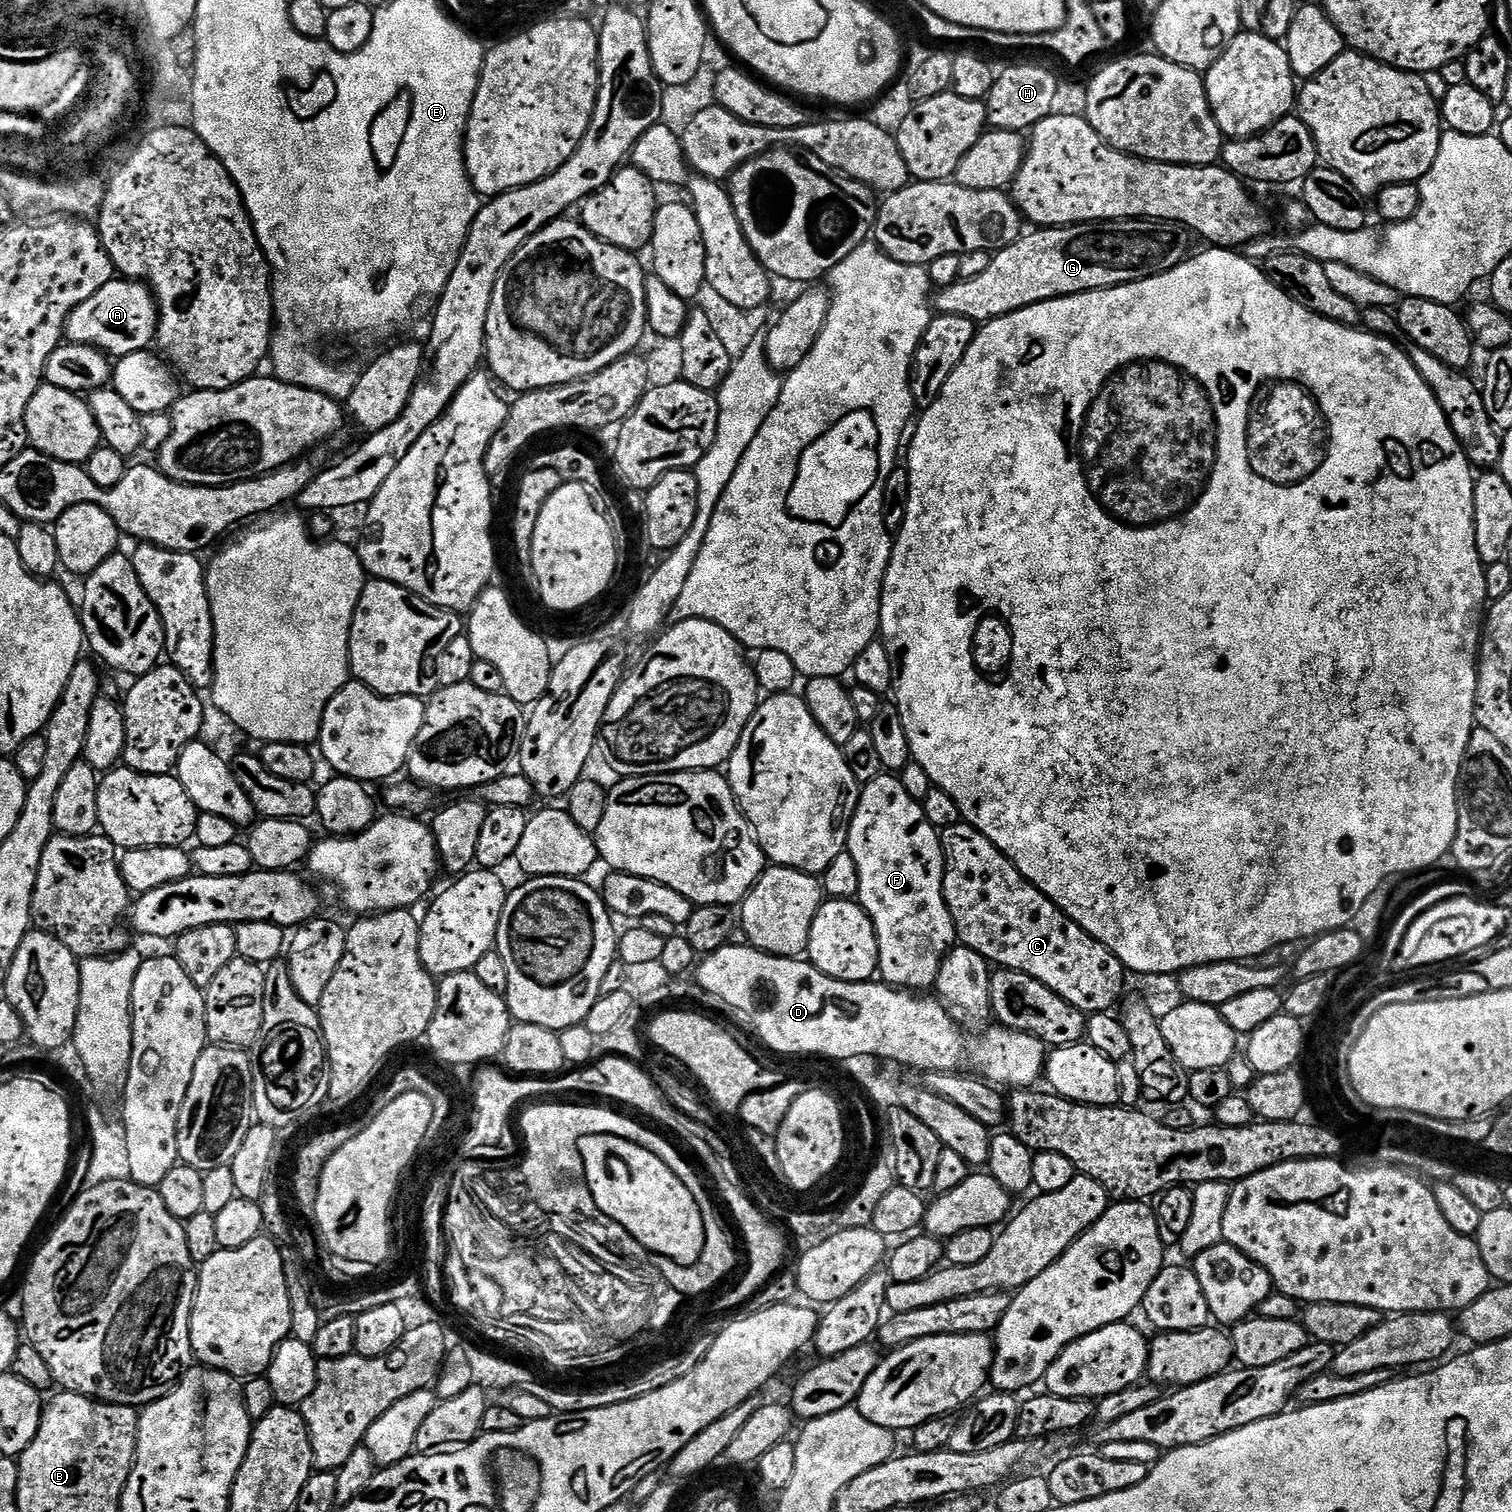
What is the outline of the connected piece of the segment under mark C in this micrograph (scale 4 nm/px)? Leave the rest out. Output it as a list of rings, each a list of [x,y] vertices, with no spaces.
[[[963,822],[945,828],[940,832],[940,845],[944,848],[944,901],[952,915],[959,943],[970,946],[970,950],[978,950],[978,954],[982,954],[993,966],[1018,970],[1022,974],[1030,974],[1030,978],[1038,978],[1038,982],[1042,982],[1042,986],[1054,990],[1054,994],[1066,998],[1066,1002],[1070,1002],[1070,1006],[1074,1006],[1086,1014],[1112,1012],[1119,1005],[1126,992],[1126,969],[1123,962],[1106,946],[1102,946],[1102,942],[1098,942],[1090,934],[1086,934],[1086,930],[1082,930],[1082,926],[1078,926],[1078,922],[1071,920],[1057,904],[1050,902],[1050,898],[1046,898],[1046,894],[1042,894],[1042,890],[1034,887],[978,829],[971,828],[970,825]]]

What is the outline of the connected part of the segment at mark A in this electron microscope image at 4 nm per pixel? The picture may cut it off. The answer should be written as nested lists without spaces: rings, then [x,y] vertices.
[[[113,278],[102,286],[102,290],[98,290],[98,294],[86,298],[82,306],[72,311],[66,336],[71,343],[98,348],[101,352],[107,352],[109,357],[119,358],[145,351],[155,341],[159,322],[156,297],[148,285],[139,280]]]

